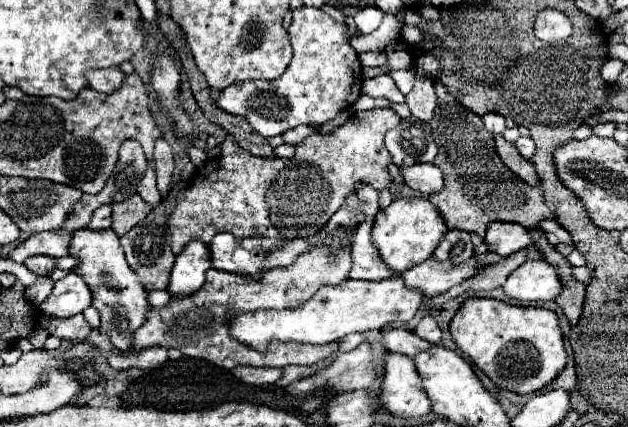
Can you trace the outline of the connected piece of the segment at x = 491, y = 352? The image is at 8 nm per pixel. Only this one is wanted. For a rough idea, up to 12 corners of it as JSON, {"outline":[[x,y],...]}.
{"outline":[[466,299],[454,343],[496,387],[528,395],[566,365],[558,317]]}

